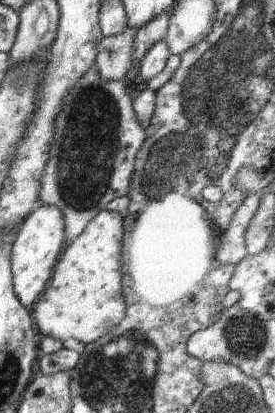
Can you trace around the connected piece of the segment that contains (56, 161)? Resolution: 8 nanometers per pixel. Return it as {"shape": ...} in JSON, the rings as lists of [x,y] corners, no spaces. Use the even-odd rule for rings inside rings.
{"shape":[[[93,64],[62,99],[62,109],[54,119],[54,133],[38,199],[43,205],[56,207],[62,213],[65,241],[77,239],[98,212],[107,210],[110,201],[128,196],[136,155],[146,140],[145,128],[138,122],[134,112],[133,91],[125,81],[104,79]]]}

